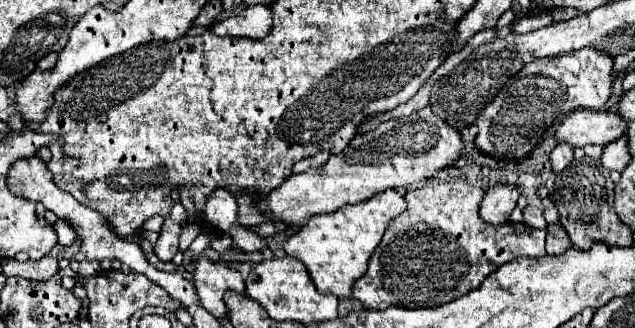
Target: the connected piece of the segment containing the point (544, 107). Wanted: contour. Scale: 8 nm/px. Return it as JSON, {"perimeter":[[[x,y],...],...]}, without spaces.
{"perimeter":[[[588,47],[558,57],[546,57],[522,67],[510,83],[498,93],[498,99],[486,105],[478,115],[476,147],[496,159],[522,159],[538,143],[538,137],[564,113],[574,109],[602,109],[612,93],[614,59],[606,51]]]}

